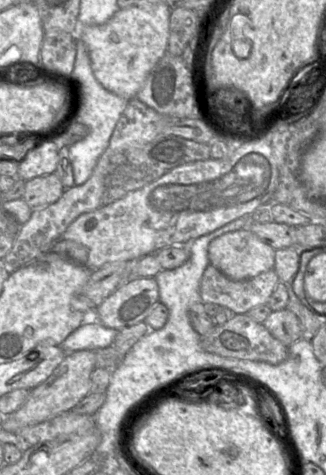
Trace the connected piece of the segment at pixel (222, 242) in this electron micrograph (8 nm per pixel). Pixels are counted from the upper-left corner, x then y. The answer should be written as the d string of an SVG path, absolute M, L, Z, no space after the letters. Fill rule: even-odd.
M246 228L217 237L208 247L210 264L236 281L273 269L275 253L275 249Z

